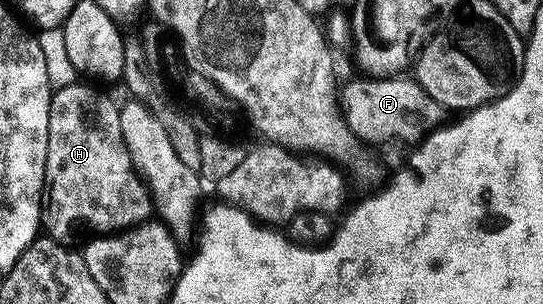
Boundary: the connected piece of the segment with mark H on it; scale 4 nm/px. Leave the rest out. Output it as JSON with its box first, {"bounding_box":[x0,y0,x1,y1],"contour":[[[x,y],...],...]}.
{"bounding_box":[41,81,155,240],"contour":[[[76,81],[52,90],[49,105],[49,149],[45,153],[45,198],[41,208],[41,227],[50,238],[70,240],[75,227],[88,227],[91,233],[118,233],[148,222],[155,211],[155,200],[142,175],[135,169],[125,137],[121,137],[118,102]]]}

